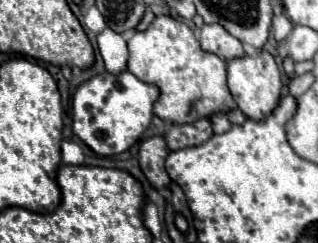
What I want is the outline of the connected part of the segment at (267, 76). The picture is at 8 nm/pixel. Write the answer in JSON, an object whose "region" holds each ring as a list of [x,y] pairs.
{"region":[[[260,51],[258,57],[242,57],[228,61],[228,87],[238,103],[238,109],[252,121],[264,121],[276,105],[280,105],[282,91],[282,73],[268,51]]]}

